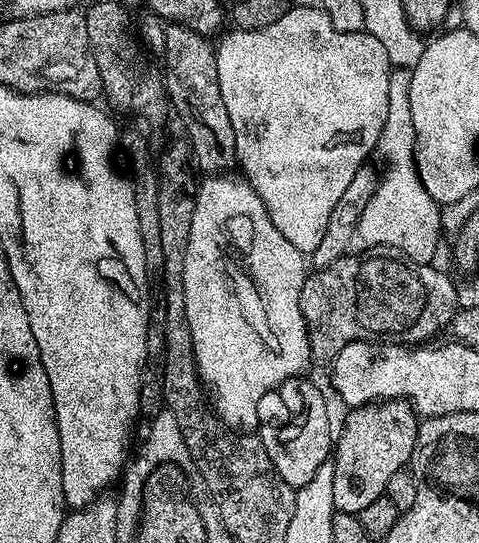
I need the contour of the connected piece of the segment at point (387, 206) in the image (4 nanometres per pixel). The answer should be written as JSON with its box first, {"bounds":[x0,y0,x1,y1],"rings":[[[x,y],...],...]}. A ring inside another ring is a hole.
{"bounds":[352,68,443,264],"rings":[[[393,68],[389,73],[387,122],[383,122],[383,130],[375,149],[378,157],[385,156],[385,172],[383,168],[371,202],[367,202],[367,206],[363,206],[363,214],[359,214],[352,251],[360,254],[366,250],[396,250],[408,260],[433,264],[437,247],[441,244],[443,208],[431,199],[427,190],[423,190],[413,157],[417,152],[417,139],[415,121],[411,119],[412,77],[412,71],[407,68]]]}

